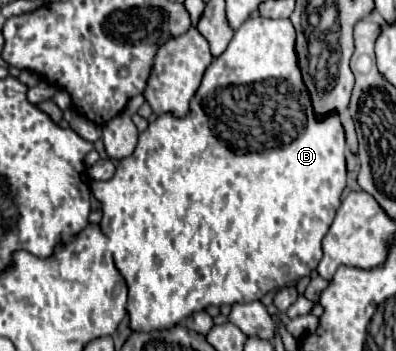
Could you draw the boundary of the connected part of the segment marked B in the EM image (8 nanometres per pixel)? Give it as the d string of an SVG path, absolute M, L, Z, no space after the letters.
M256 16L256 18L248 18L234 34L230 46L226 48L226 52L216 58L206 74L204 74L204 80L198 88L198 92L194 94L194 98L190 100L190 112L188 116L184 118L174 118L170 114L162 114L158 116L150 126L148 130L140 132L138 136L138 146L136 150L128 156L128 158L122 158L118 168L116 168L116 174L112 180L108 182L92 182L92 194L96 196L96 200L100 202L100 208L102 208L102 220L100 220L100 230L110 238L112 246L114 246L114 264L116 268L120 270L122 278L126 280L126 286L128 286L128 302L126 302L126 312L128 312L128 326L134 330L134 332L152 332L152 330L172 330L172 326L180 324L184 318L188 318L190 314L194 312L202 312L206 310L208 306L224 306L224 304L246 304L246 302L254 302L254 300L262 300L268 292L272 290L280 290L288 284L294 284L298 282L300 278L308 276L320 262L322 258L322 238L324 234L328 232L328 226L332 224L332 218L340 206L340 196L342 196L342 190L346 186L346 136L344 136L344 128L340 124L340 118L334 114L334 116L328 116L326 120L318 122L314 118L314 112L312 112L312 106L310 106L310 96L308 96L308 90L302 82L302 76L300 76L300 68L298 68L298 62L296 62L296 50L294 50L294 42L296 42L296 32L294 32L294 26L290 20L268 20L268 18L262 18L262 16Z

